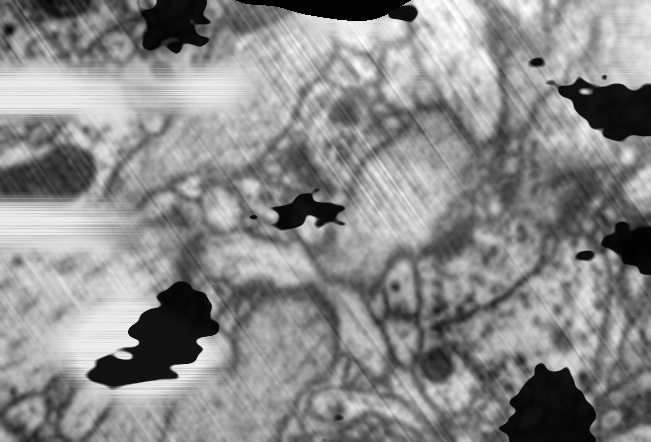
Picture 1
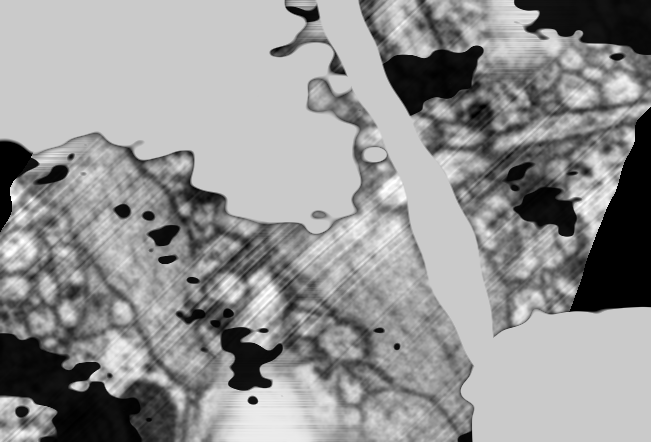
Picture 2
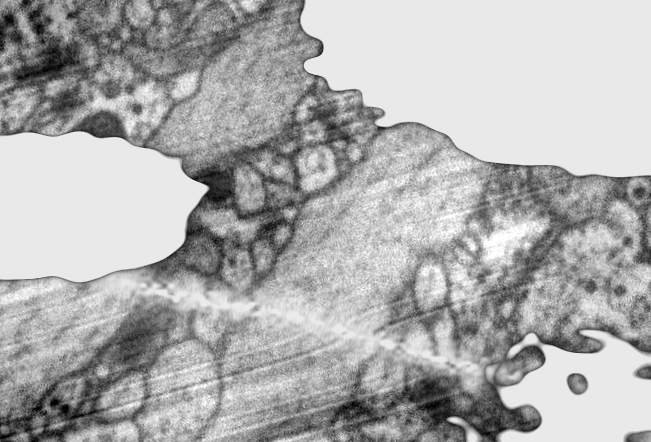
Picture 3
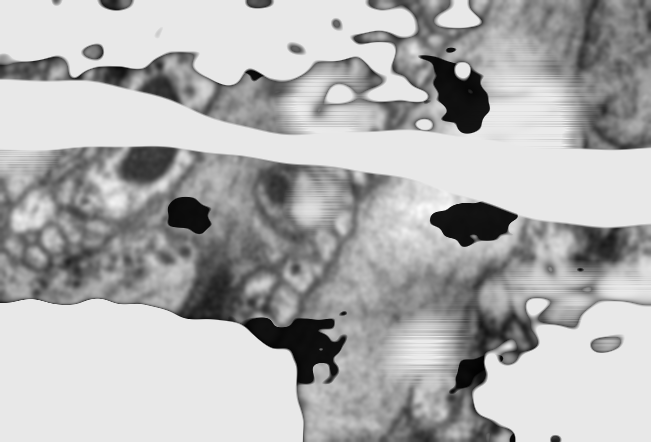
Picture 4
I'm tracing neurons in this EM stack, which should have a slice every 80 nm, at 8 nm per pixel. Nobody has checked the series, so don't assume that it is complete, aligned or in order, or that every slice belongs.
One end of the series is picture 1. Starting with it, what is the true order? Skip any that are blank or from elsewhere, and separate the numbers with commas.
1, 2, 3, 4

